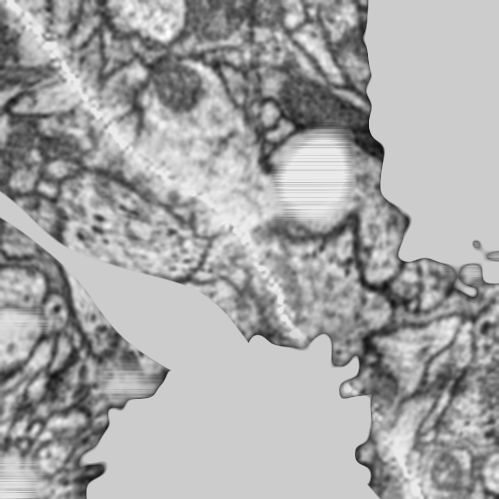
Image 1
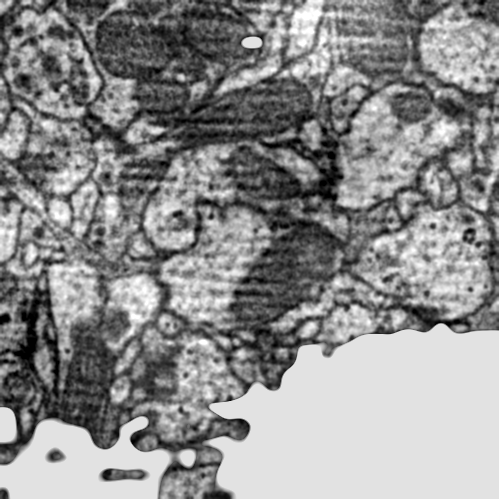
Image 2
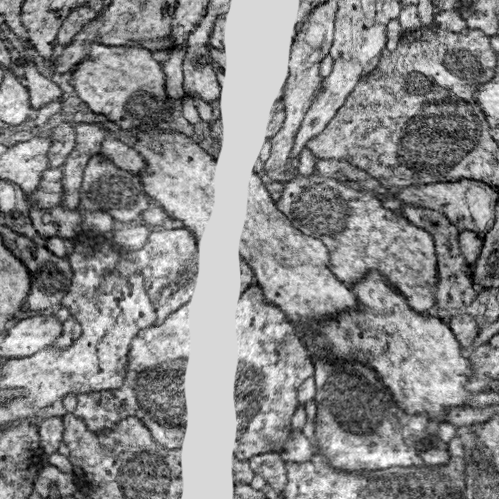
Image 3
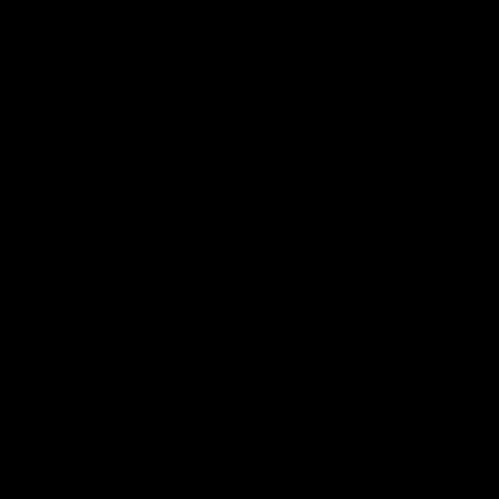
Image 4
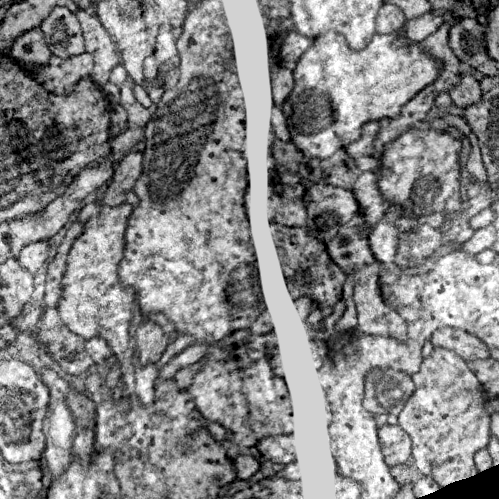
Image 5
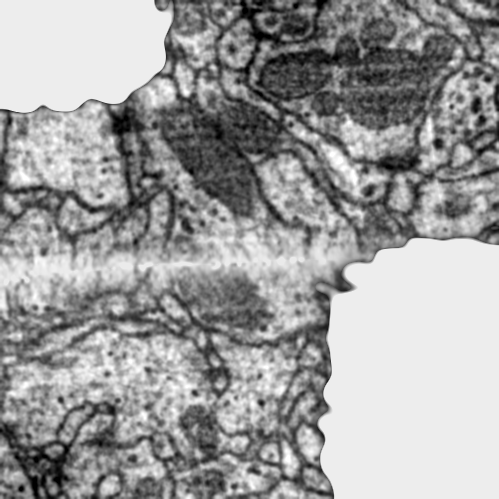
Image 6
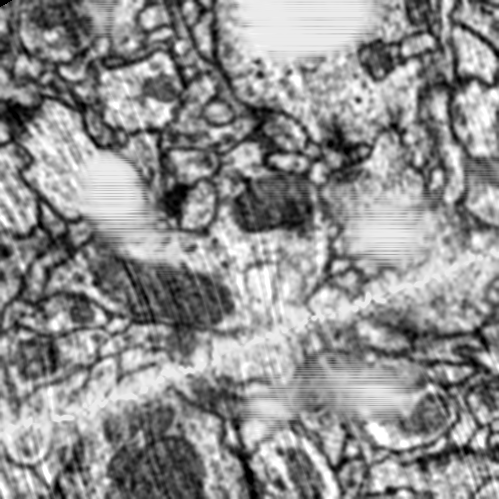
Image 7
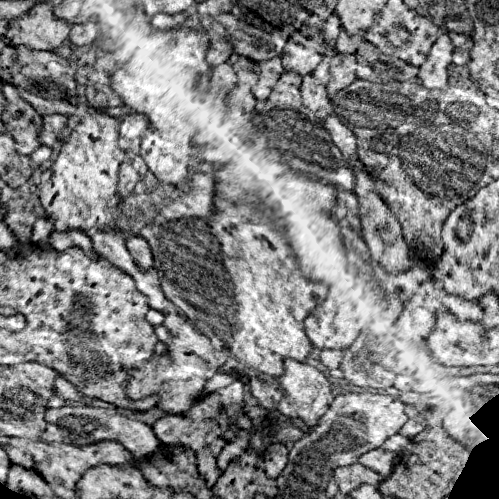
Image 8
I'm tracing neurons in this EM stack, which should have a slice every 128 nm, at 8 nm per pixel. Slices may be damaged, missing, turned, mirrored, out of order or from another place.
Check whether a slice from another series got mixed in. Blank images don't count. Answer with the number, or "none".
none

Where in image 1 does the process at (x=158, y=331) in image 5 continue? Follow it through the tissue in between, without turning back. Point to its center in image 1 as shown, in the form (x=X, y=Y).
(x=407, y=353)

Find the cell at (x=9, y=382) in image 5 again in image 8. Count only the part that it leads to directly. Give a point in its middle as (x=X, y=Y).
(x=360, y=419)

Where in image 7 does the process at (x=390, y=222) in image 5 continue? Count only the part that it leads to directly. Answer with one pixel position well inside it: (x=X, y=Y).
(x=217, y=111)

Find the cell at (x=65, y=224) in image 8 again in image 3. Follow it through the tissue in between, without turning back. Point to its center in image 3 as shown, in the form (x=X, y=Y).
(x=2, y=392)

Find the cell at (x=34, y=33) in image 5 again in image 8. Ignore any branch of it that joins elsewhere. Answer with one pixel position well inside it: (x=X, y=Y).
(x=374, y=68)

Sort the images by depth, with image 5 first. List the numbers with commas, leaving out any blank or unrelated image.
5, 7, 6, 8, 2, 1, 3

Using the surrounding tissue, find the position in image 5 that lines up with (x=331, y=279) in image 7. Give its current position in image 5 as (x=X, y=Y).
(x=161, y=352)

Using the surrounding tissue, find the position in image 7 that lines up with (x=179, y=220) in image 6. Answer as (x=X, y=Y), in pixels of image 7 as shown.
(x=213, y=236)

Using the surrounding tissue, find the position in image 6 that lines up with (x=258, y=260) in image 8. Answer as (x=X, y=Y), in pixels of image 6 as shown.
(x=243, y=244)

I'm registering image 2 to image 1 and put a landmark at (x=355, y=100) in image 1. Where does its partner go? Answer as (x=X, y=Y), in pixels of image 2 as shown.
(x=228, y=97)

